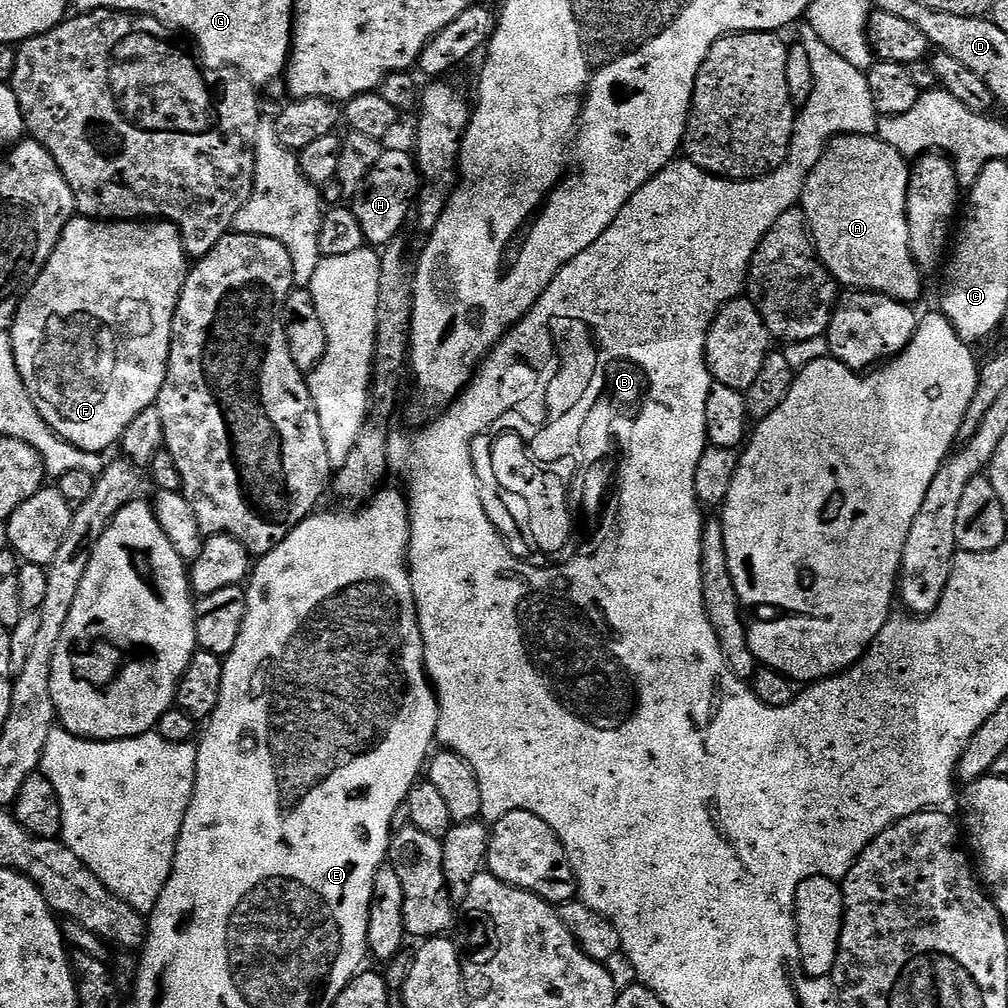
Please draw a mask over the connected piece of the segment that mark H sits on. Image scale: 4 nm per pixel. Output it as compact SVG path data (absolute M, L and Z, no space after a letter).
M389 147L382 158L378 158L378 166L370 170L350 201L352 213L356 215L358 226L369 245L387 246L401 235L400 231L403 230L408 215L413 215L421 183L420 169L417 168L411 151L403 152L400 148Z

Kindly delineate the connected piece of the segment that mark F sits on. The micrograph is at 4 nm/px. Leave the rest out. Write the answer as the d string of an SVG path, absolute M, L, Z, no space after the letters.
M77 215L66 225L60 235L58 246L48 255L46 266L42 274L32 284L31 290L24 296L16 318L12 322L10 335L12 349L18 366L18 374L27 386L28 392L36 402L36 408L42 418L52 427L62 439L80 448L84 452L103 454L107 448L116 448L121 438L126 434L126 426L142 414L142 410L153 407L162 390L162 382L168 373L168 359L172 345L172 323L176 317L176 307L184 284L188 281L190 271L190 257L184 249L184 238L180 229L167 222L109 222L93 220L89 217Z

